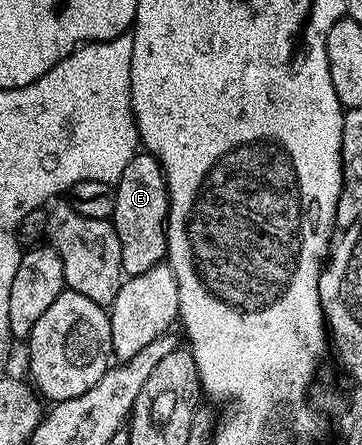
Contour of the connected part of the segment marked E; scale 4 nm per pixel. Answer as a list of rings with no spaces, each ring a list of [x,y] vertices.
[[[137,151],[126,170],[122,170],[122,178],[115,184],[114,191],[116,197],[110,219],[122,246],[122,273],[125,277],[144,274],[159,265],[168,251],[164,233],[168,222],[168,187],[155,156]]]

